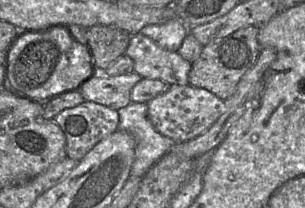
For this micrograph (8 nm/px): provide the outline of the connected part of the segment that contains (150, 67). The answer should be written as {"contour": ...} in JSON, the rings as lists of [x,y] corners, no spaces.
{"contour":[[[141,33],[131,37],[125,50],[125,55],[133,62],[134,73],[140,75],[143,79],[160,80],[170,86],[186,86],[189,84],[188,74],[192,64],[182,58],[177,52],[170,52],[161,48],[152,39]]]}

